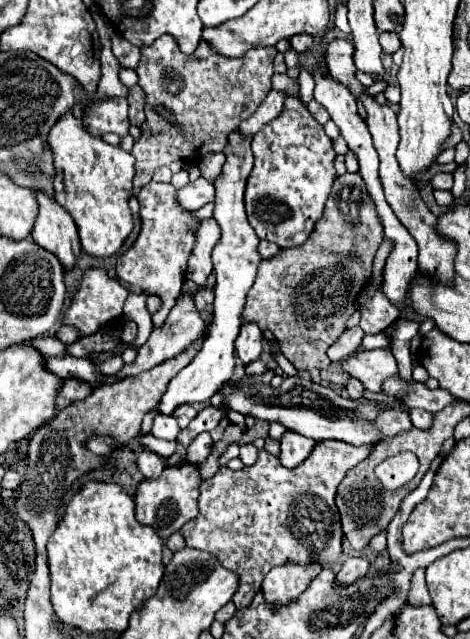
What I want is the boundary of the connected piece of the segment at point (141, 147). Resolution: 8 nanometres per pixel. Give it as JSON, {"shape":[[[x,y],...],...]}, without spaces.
{"shape":[[[172,35],[144,45],[136,73],[140,77],[138,85],[146,93],[146,123],[142,125],[142,137],[132,149],[136,157],[134,195],[152,181],[156,167],[170,165],[180,157],[200,159],[206,153],[224,151],[228,135],[260,107],[272,89],[270,77],[276,53],[276,47],[264,47],[232,59],[216,53],[202,41],[192,55],[186,55],[180,53],[180,45],[176,45]]]}

